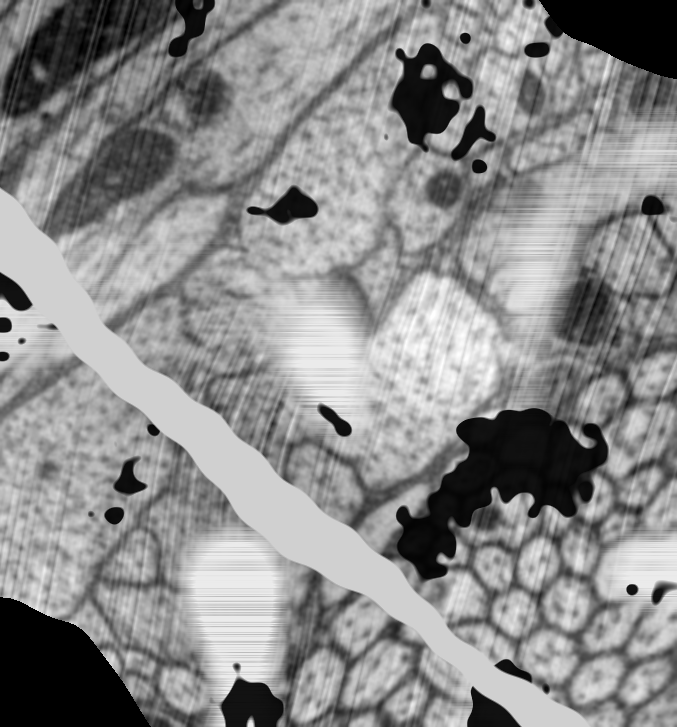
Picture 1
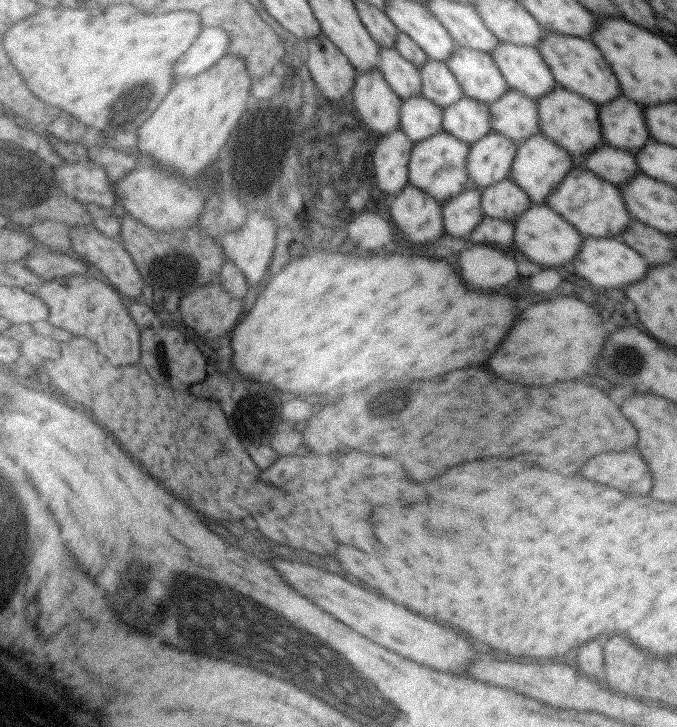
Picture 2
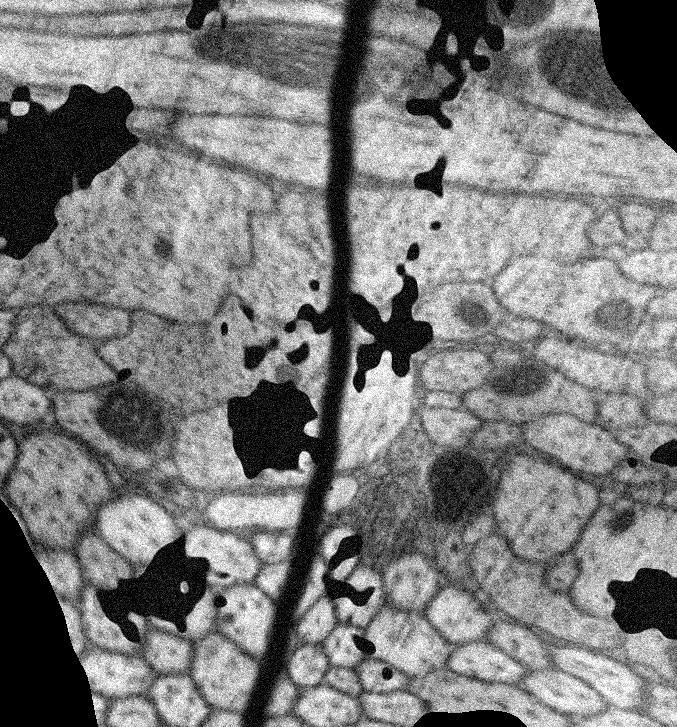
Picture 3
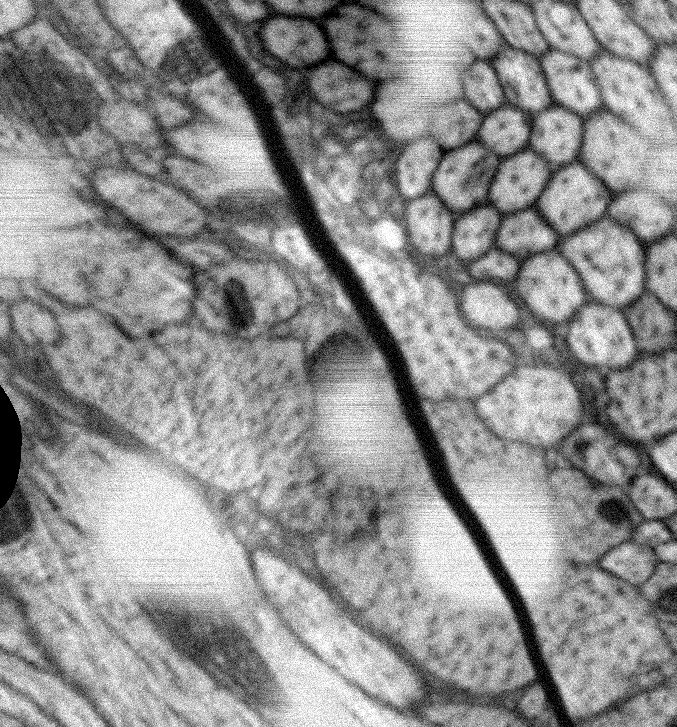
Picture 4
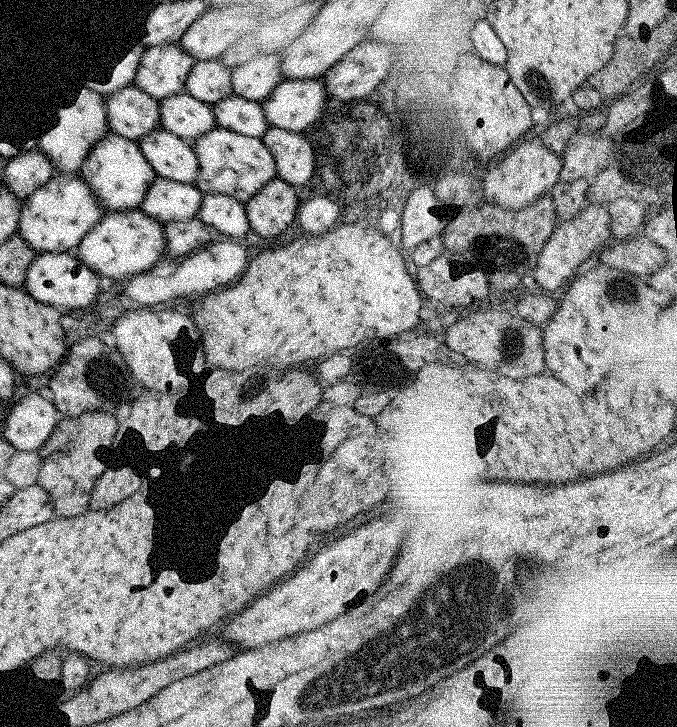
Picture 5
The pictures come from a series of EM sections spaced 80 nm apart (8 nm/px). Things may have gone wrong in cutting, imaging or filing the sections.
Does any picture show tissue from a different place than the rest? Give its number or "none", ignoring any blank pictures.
none

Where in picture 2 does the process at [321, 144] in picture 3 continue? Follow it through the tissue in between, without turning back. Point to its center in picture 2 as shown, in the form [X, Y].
[365, 612]

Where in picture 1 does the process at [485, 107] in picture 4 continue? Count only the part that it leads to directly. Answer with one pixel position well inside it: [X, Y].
[578, 548]

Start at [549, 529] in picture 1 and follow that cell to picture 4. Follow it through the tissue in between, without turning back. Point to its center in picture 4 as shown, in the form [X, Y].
[454, 123]

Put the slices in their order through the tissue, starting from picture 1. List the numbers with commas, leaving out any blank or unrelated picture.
1, 3, 5, 2, 4

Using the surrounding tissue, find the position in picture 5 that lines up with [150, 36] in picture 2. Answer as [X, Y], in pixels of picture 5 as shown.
[521, 16]

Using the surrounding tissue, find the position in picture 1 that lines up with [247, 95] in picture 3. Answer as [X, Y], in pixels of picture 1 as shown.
[92, 257]

